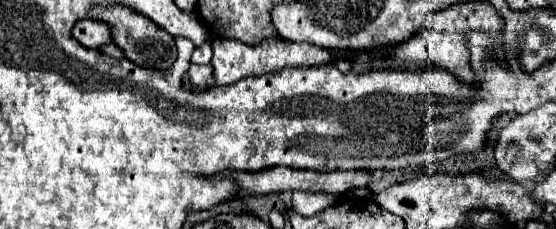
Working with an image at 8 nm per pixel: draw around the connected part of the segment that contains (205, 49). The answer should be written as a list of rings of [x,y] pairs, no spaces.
[[[211,37],[193,51],[193,57],[191,57],[191,63],[197,63],[197,65],[209,65],[211,63]]]

